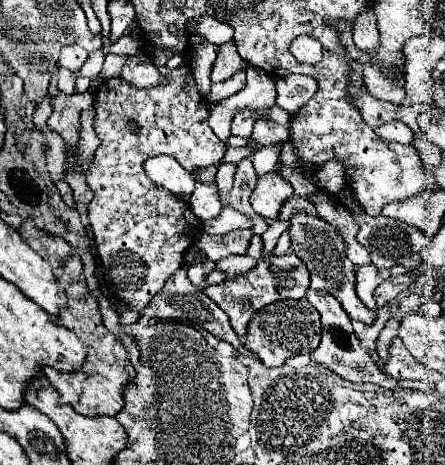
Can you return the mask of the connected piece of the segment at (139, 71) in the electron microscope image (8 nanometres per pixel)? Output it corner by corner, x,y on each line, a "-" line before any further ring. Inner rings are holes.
143,54
127,59
121,77
125,81
131,81
131,85
135,85
139,89
145,89
145,87
151,87
151,85
157,85
159,81
163,81
159,77
159,71
155,69
155,65

